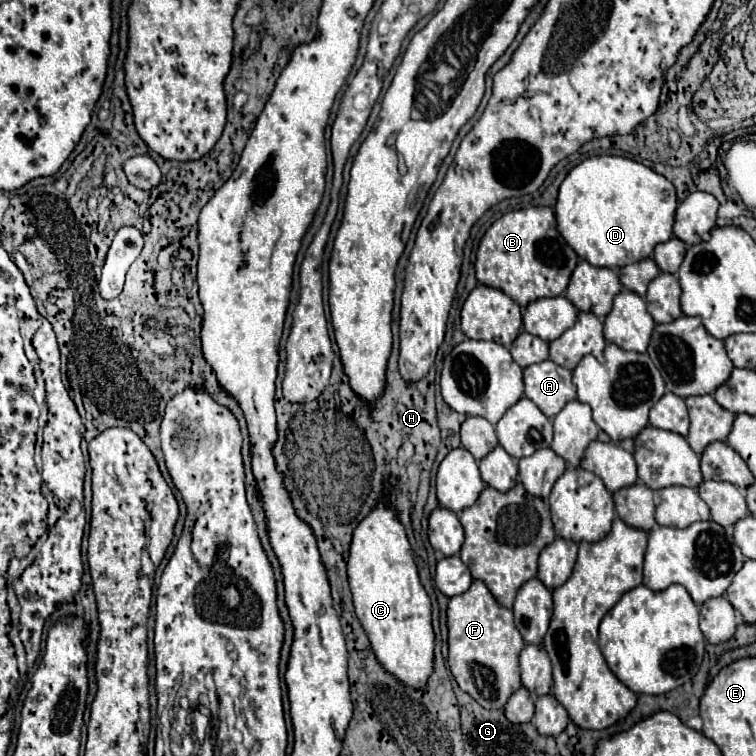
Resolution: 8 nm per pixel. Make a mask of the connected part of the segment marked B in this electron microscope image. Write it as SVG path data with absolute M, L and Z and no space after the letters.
M528 207L502 215L482 237L476 255L476 277L482 285L510 295L520 307L536 299L558 297L578 265L578 255L556 229L556 217L550 207Z

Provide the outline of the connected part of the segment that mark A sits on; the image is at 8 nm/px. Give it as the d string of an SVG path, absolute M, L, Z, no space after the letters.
M548 361L524 369L526 397L538 405L546 417L556 417L562 407L576 399L572 371Z

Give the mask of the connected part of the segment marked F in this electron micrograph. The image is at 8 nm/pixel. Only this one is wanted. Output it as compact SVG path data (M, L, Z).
M474 581L466 593L450 599L448 603L448 665L458 687L466 691L484 709L504 709L510 695L516 689L520 689L522 683L520 683L518 655L524 647L526 643L514 625L512 611L500 607L484 583Z

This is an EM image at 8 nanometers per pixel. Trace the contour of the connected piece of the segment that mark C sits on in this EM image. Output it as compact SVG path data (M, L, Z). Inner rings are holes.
M380 505L380 509L374 509L358 527L352 537L350 545L350 559L348 559L348 583L354 597L356 617L360 619L372 651L378 659L378 663L396 677L404 687L412 689L424 689L430 675L434 673L434 629L432 629L432 603L428 593L424 591L416 563L412 559L412 549L406 539L402 523L396 519L396 511L386 509Z

